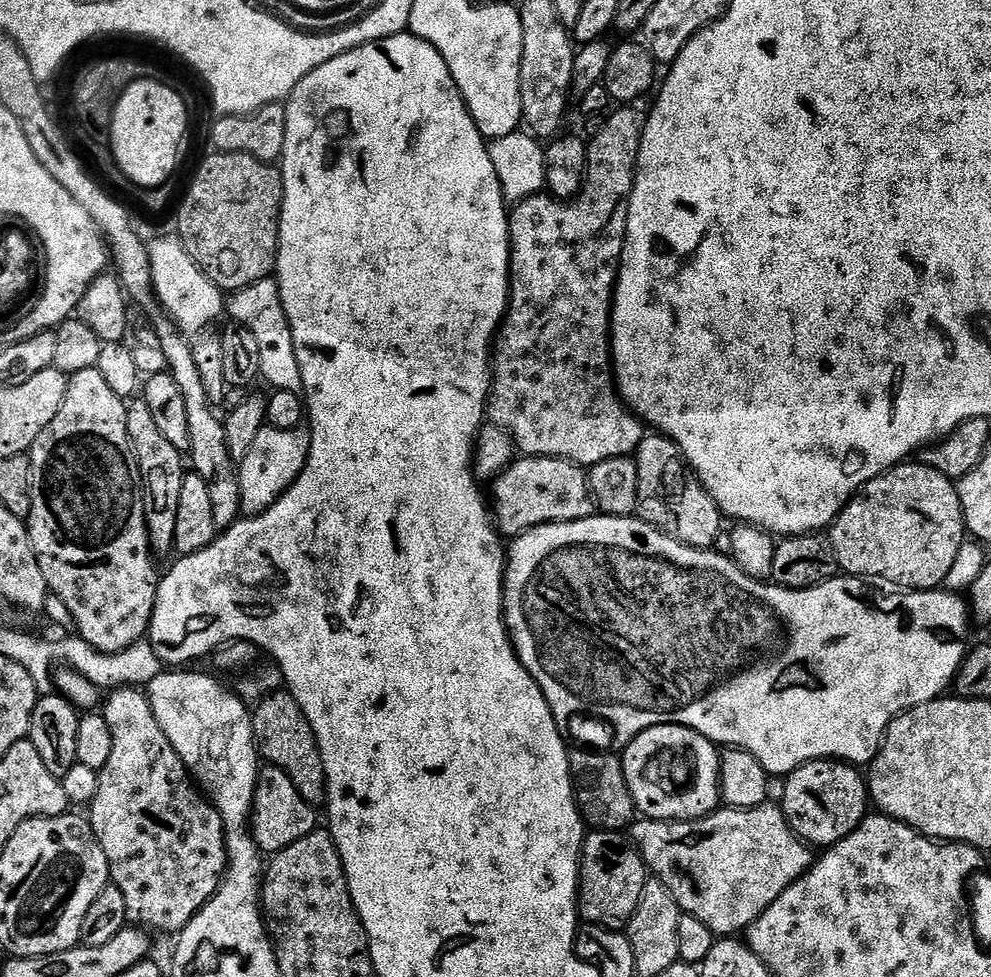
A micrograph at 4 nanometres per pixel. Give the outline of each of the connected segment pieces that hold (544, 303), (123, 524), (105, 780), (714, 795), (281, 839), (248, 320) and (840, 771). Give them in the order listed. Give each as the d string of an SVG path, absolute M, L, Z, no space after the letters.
M620 106L601 123L598 135L588 144L588 179L584 190L574 202L557 200L548 194L537 194L515 205L510 212L512 230L512 270L510 273L510 299L508 310L500 331L494 341L494 363L492 366L492 390L488 402L487 419L512 435L517 449L525 457L549 456L551 460L571 460L581 466L606 462L610 458L632 456L646 435L645 425L635 412L629 410L614 383L614 369L610 359L610 325L612 302L616 295L616 275L620 272L620 259L628 229L628 207L636 181L636 159L642 142L648 112L640 106Z
M94 367L90 370L78 370L78 374L68 377L68 389L66 398L54 414L54 422L38 434L38 438L32 443L30 459L32 461L32 509L27 518L28 533L34 554L38 558L38 566L42 566L42 574L48 583L49 593L56 595L62 602L68 604L73 622L79 635L90 638L97 652L121 652L130 646L141 643L148 636L148 627L152 625L152 615L156 605L156 595L160 585L161 573L156 572L157 557L150 546L148 527L146 526L146 510L144 509L144 490L140 486L140 467L136 461L136 455L132 449L132 443L126 430L126 414L128 404L110 390L110 386L102 379L102 374Z
M136 686L109 691L102 704L102 714L110 725L114 747L110 762L106 762L100 772L98 794L90 805L92 829L106 854L111 883L116 884L118 890L122 890L122 898L126 898L129 921L152 934L179 934L220 889L228 867L224 823L218 810L194 783L178 750L170 746L170 738L166 738L162 726L158 726L147 691Z
M681 724L647 728L623 749L626 782L637 813L649 820L697 820L721 807L722 752L702 734Z
M261 767L250 817L250 831L261 853L281 852L286 850L286 846L294 846L298 838L306 838L306 834L317 831L316 812L317 809L307 804L302 794L298 794L298 789L294 787L294 782L290 782L290 774L286 774L286 770Z
M275 279L259 280L242 290L231 293L226 300L226 312L229 317L232 315L231 319L235 323L246 326L246 330L250 330L250 334L254 334L254 339L258 341L258 350L262 357L260 375L263 383L268 383L269 389L278 392L290 390L290 394L303 393L302 370L298 366L298 354L294 350L294 338L290 330L290 322L286 318L286 310L282 306L282 298L280 297L280 288L276 284Z
M815 760L789 772L783 784L782 807L789 826L805 844L817 849L827 850L844 840L869 815L870 797L865 773L851 764Z

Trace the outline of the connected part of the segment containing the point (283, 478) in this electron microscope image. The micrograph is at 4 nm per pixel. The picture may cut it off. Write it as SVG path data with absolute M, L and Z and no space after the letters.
M304 424L294 430L260 428L246 458L238 464L240 509L245 517L260 516L300 477L309 458L311 441L312 431Z

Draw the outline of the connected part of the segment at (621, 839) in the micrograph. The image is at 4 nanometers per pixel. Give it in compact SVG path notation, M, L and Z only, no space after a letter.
M589 831L584 838L584 850L580 853L579 919L600 928L627 929L634 910L638 910L638 898L642 898L642 890L649 878L644 859L624 832Z

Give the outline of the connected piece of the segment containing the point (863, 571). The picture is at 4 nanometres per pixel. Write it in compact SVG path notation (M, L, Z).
M923 462L912 463L898 464L865 484L836 515L827 538L834 546L834 558L838 558L841 573L865 582L885 580L886 583L893 584L893 589L909 592L931 592L943 585L947 574L953 569L959 548L966 541L962 502L953 481Z

